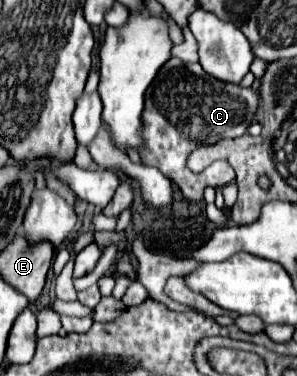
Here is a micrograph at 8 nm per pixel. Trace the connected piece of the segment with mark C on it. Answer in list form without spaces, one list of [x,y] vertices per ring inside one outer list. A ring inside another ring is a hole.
[[[171,58],[163,64],[145,92],[145,108],[141,114],[141,162],[145,166],[159,168],[181,188],[187,200],[201,202],[207,186],[223,188],[235,180],[235,172],[227,162],[215,160],[203,172],[195,174],[187,168],[189,154],[199,146],[211,146],[223,138],[239,138],[245,134],[249,124],[255,120],[253,110],[257,110],[257,90],[223,84],[221,80],[213,80],[213,76],[205,74],[201,64],[187,64],[179,58]]]

